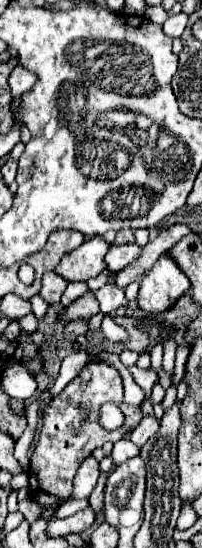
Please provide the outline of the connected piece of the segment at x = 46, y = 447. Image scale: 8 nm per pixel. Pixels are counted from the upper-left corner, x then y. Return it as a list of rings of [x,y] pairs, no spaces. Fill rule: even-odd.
[[[88,362],[82,372],[58,394],[54,396],[54,400],[44,408],[44,416],[42,416],[42,428],[40,428],[40,436],[38,436],[38,444],[30,456],[30,494],[34,496],[34,500],[42,506],[46,506],[48,510],[56,510],[64,500],[70,498],[72,494],[72,480],[76,470],[80,468],[80,464],[92,454],[94,448],[102,448],[106,442],[118,442],[124,432],[132,430],[138,422],[143,418],[143,413],[137,406],[125,406],[123,400],[124,390],[122,378],[118,374],[116,368],[102,364],[102,362]],[[104,402],[114,402],[118,404],[125,415],[124,424],[116,430],[106,430],[98,420],[100,420],[100,406]]]

